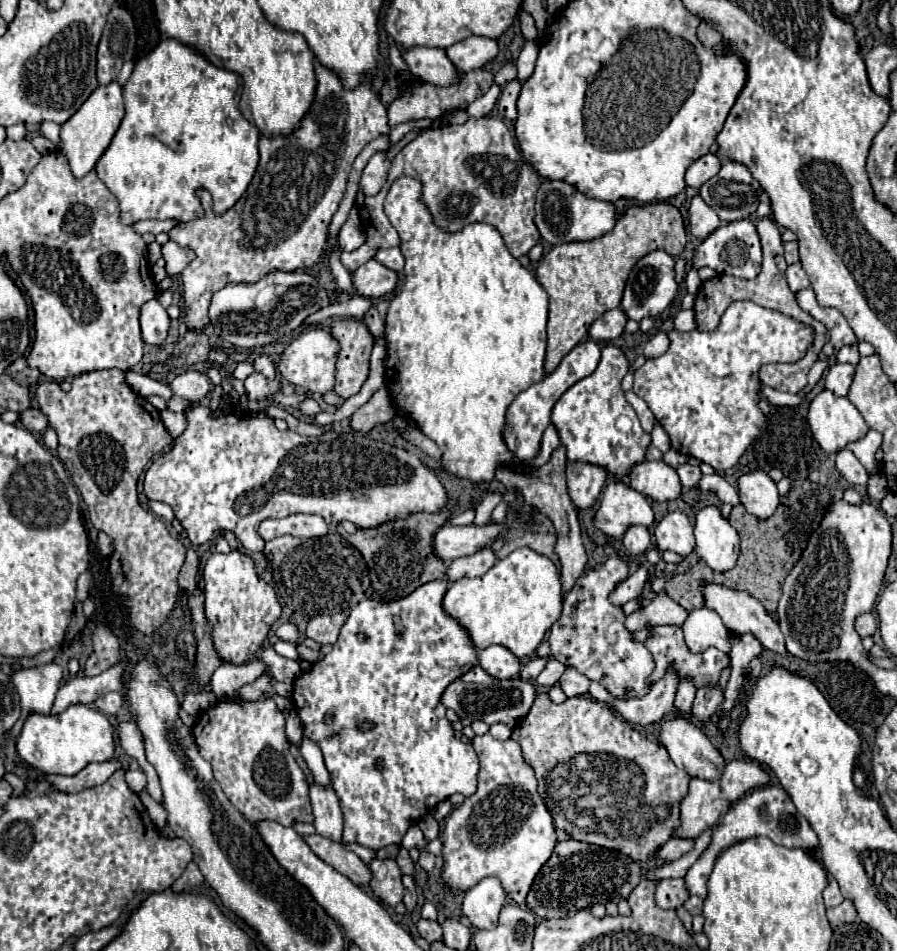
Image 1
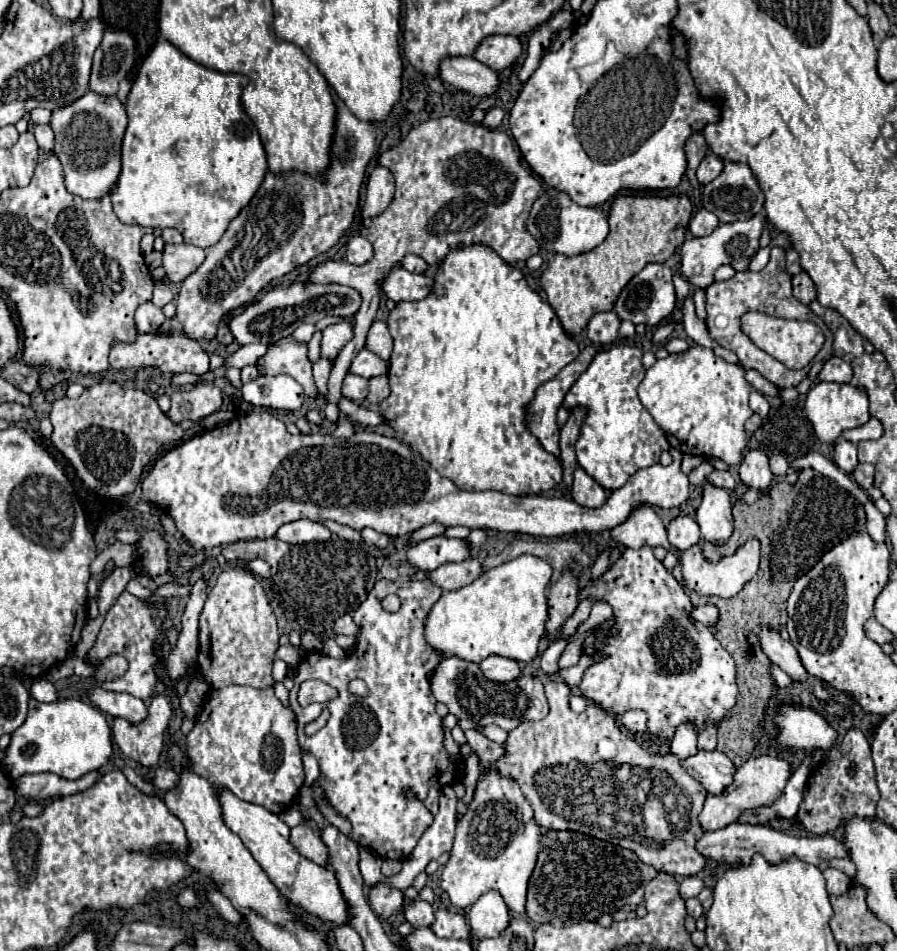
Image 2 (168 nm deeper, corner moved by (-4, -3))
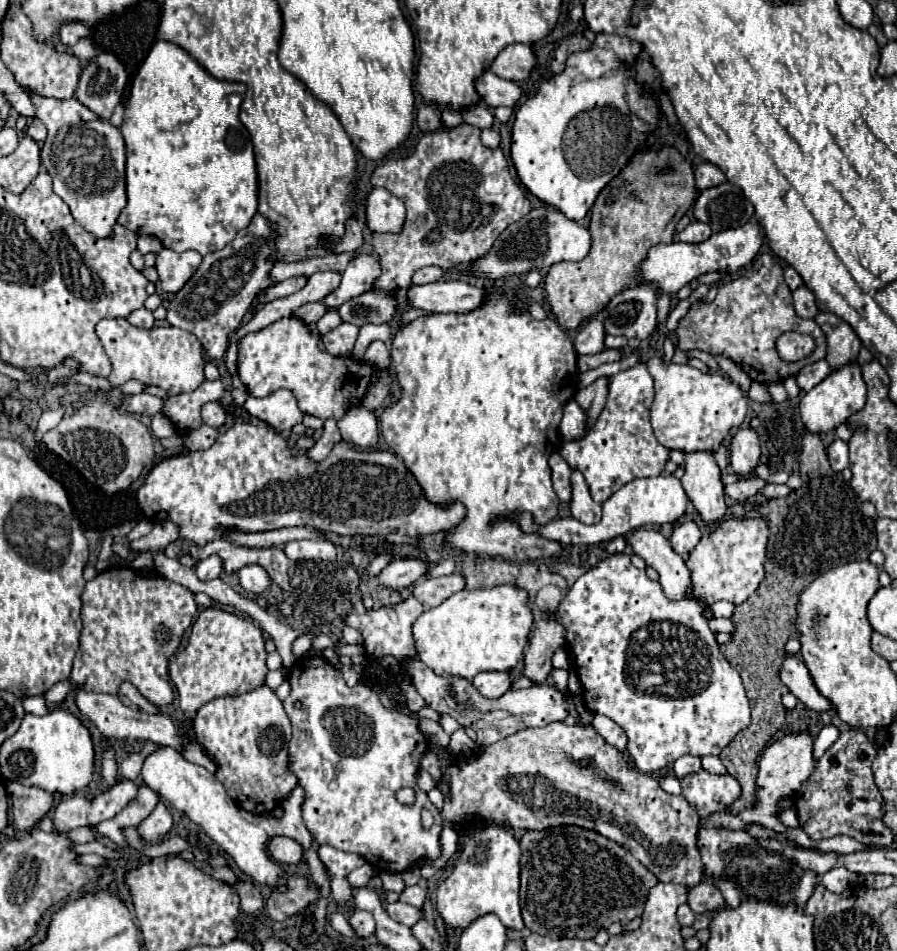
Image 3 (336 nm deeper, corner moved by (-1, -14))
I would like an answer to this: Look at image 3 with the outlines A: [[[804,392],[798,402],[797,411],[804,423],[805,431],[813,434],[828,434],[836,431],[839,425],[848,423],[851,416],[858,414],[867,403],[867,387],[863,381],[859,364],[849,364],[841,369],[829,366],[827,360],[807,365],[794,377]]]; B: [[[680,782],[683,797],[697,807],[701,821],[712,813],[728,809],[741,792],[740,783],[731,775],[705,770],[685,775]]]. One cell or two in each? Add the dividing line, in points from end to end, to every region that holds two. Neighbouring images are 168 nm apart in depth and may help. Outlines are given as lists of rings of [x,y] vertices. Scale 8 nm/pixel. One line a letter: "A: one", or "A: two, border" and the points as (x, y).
A: two, border (834, 369), (817, 384), (804, 392)
B: one

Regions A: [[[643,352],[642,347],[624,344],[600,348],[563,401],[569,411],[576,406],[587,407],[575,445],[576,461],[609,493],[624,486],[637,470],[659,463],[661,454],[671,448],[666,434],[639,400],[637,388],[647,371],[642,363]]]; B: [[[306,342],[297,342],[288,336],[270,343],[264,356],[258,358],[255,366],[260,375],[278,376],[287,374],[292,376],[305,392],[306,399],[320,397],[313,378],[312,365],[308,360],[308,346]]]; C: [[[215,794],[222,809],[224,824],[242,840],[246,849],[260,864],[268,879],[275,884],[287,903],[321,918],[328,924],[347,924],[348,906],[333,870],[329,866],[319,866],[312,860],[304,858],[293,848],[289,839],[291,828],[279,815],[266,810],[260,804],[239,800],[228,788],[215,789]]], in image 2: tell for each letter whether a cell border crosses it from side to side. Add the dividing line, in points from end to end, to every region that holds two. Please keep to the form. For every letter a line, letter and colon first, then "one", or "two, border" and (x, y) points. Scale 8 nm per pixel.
A: one
B: one
C: one

